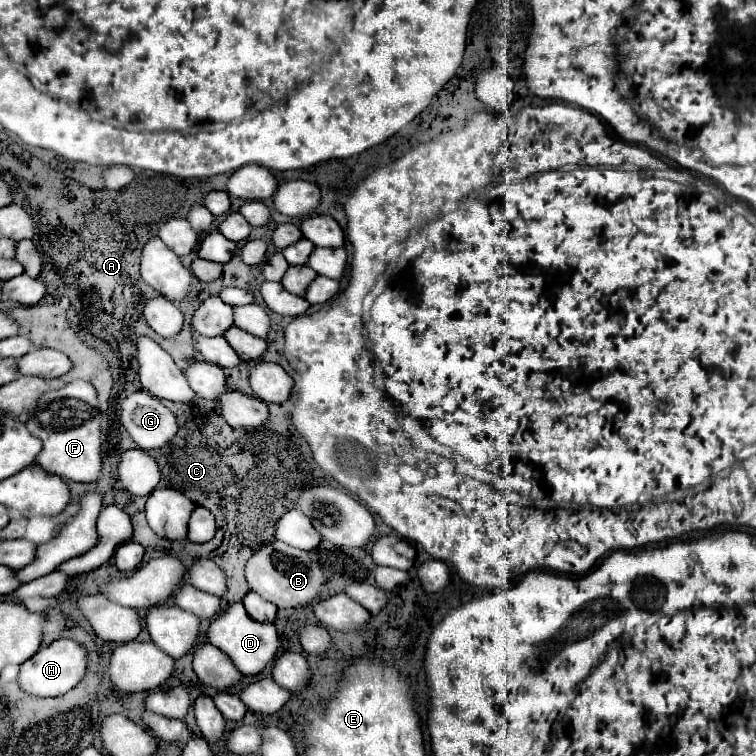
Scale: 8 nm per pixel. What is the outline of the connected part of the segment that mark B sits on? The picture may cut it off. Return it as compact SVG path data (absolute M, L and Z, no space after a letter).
M274 541L262 547L246 561L246 579L252 591L256 591L266 601L272 601L280 609L308 605L322 593L322 587L326 583L326 575L306 551L290 547L282 541Z

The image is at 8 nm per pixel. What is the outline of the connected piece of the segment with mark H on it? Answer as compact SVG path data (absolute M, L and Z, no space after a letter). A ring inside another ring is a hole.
M58 639L46 647L42 647L34 657L20 665L20 687L38 697L58 697L74 689L88 669L88 653L86 649L72 639Z

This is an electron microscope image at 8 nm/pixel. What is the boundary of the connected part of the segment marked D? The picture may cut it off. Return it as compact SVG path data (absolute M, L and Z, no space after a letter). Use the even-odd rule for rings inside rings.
M234 603L228 611L224 611L218 619L212 621L210 631L208 631L208 641L214 647L222 649L244 675L262 673L266 669L266 665L276 659L276 653L278 653L276 627L272 623L252 621L252 617L246 613L242 603Z

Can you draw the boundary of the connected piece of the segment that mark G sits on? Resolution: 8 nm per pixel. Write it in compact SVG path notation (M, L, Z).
M146 391L132 393L122 401L120 421L140 449L168 445L178 433L174 413L158 397Z

